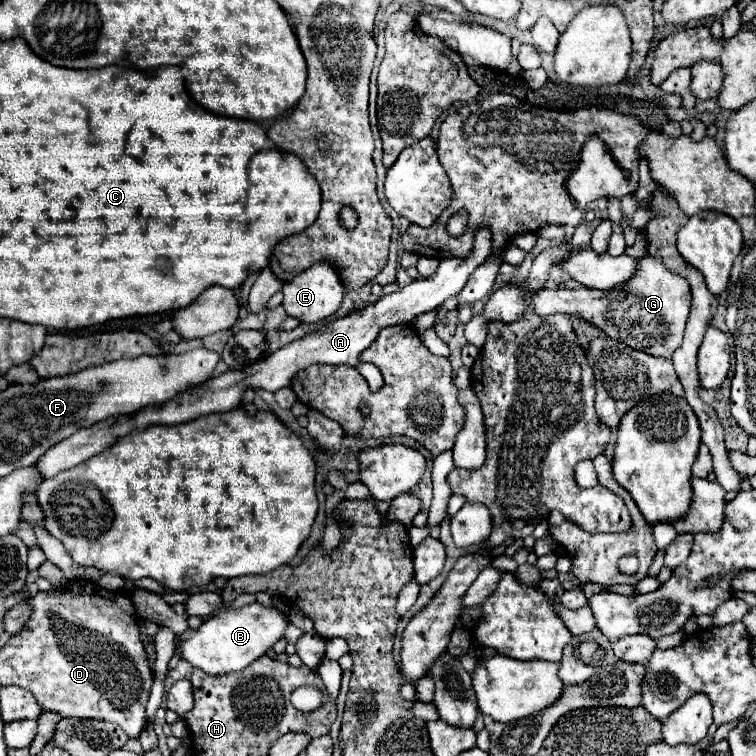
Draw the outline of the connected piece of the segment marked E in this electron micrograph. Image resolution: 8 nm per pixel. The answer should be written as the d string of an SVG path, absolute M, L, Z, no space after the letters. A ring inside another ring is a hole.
M319 262L319 264L311 266L309 270L301 272L299 276L295 276L291 282L285 282L281 292L283 292L285 312L303 324L313 324L313 322L321 322L321 320L329 318L331 314L335 314L339 310L345 290L343 290L343 284L341 284L341 278L339 278L335 266L327 264L327 262Z

